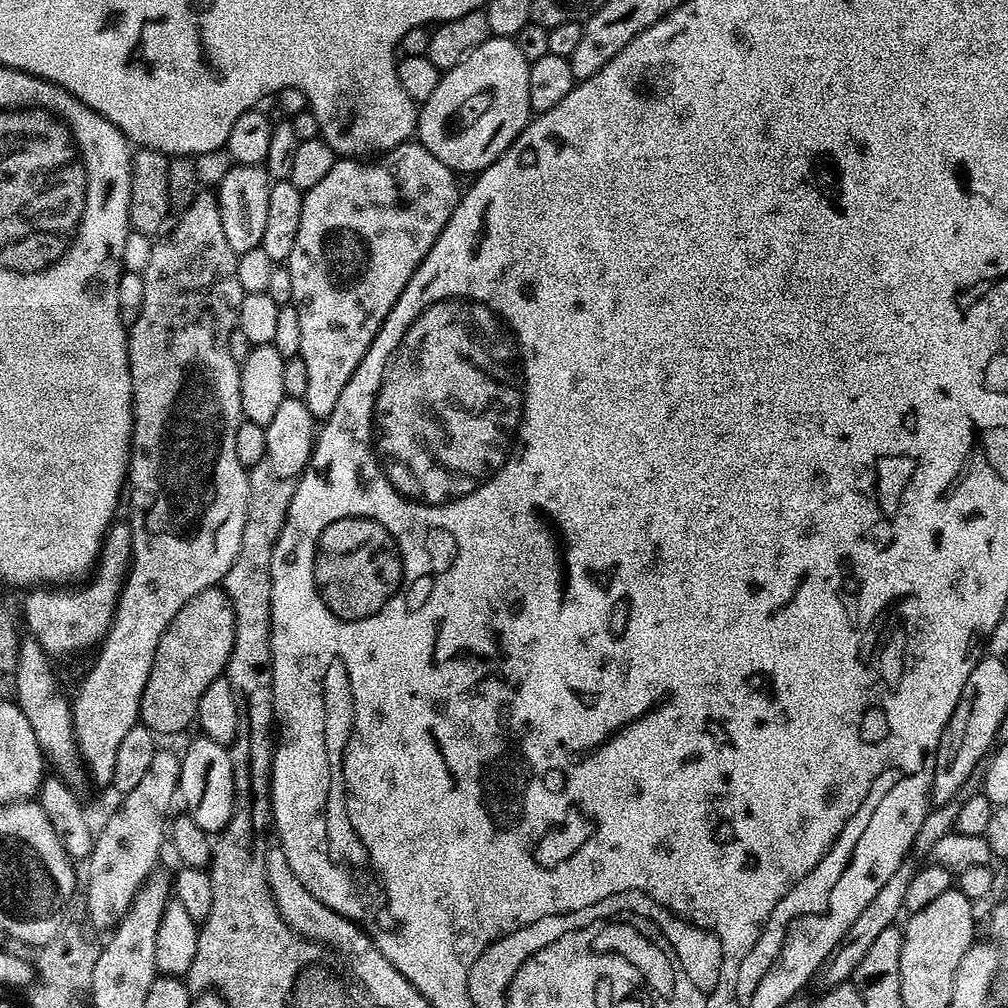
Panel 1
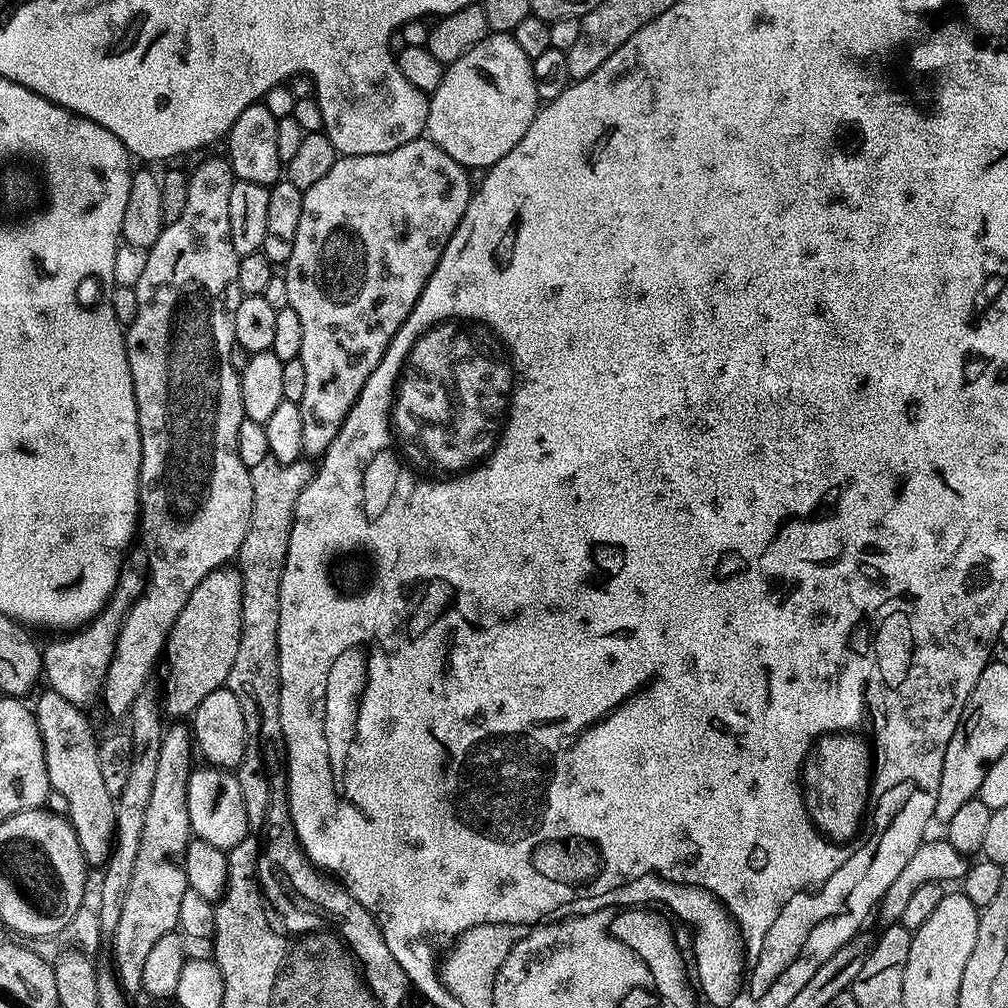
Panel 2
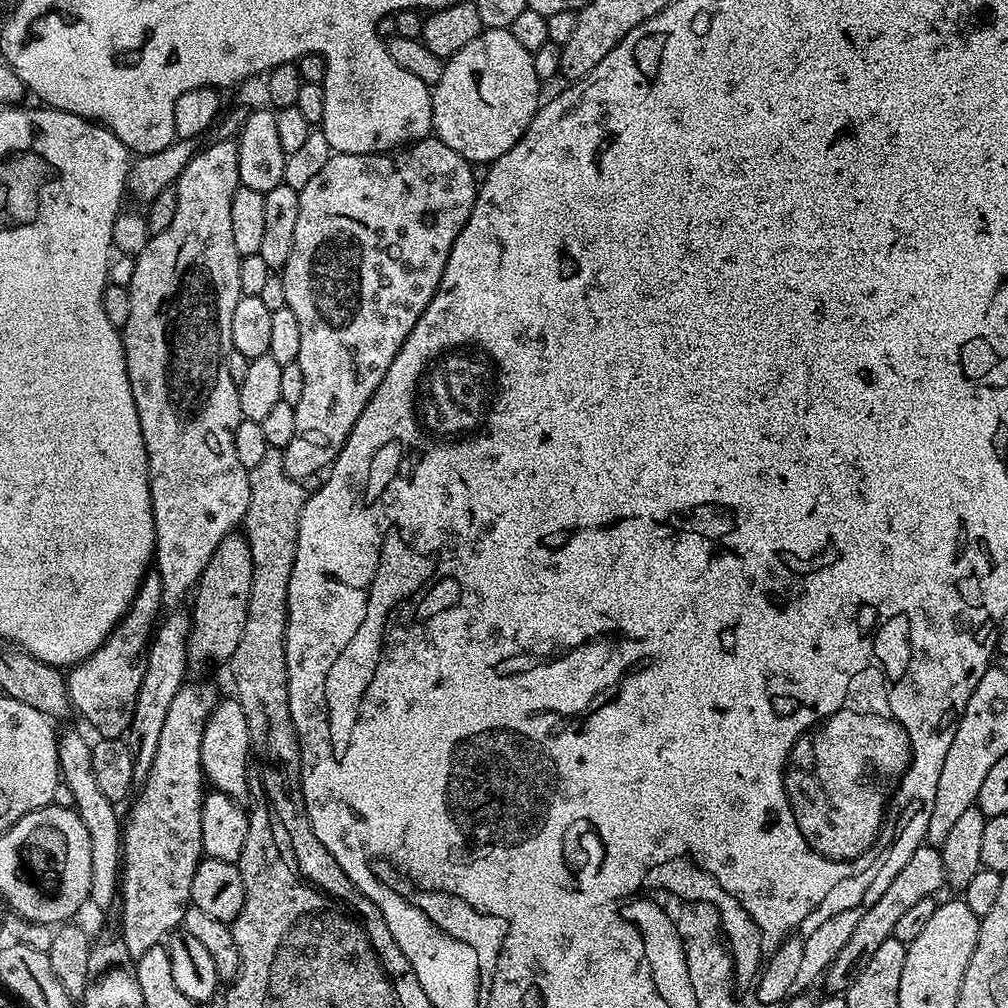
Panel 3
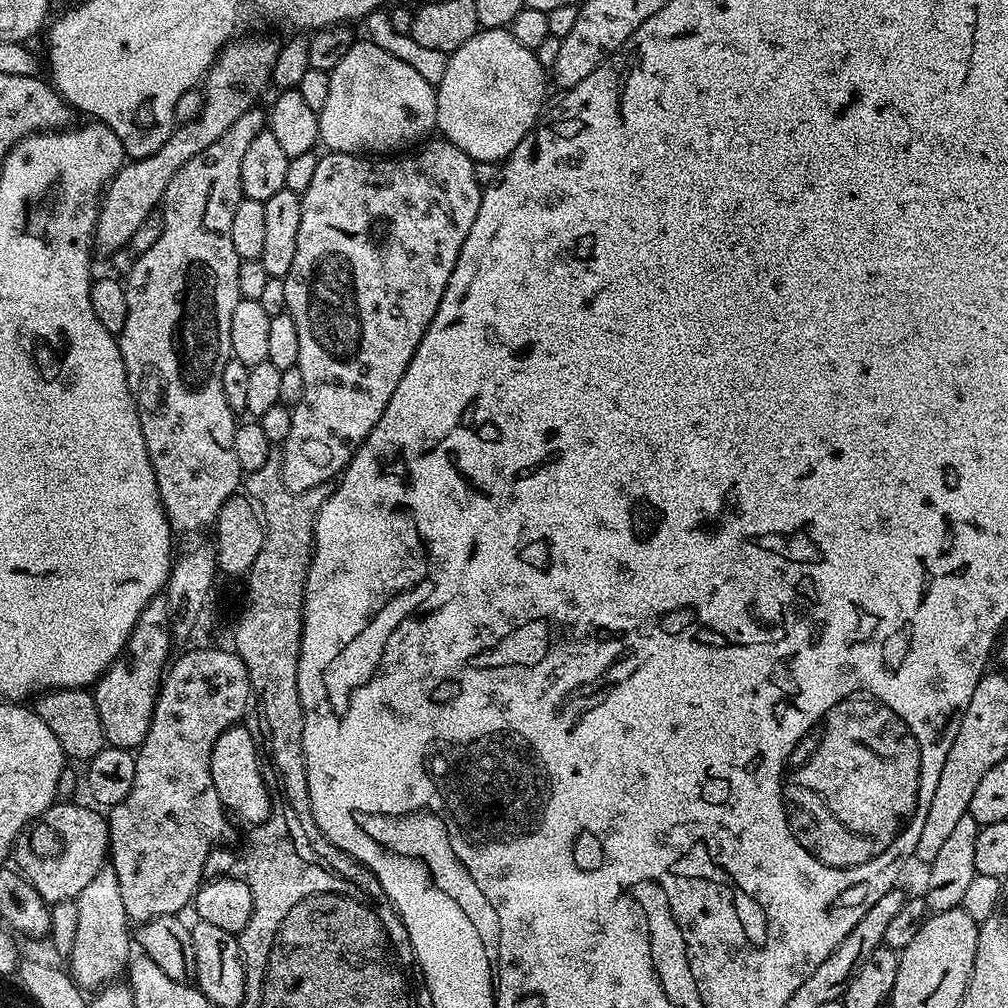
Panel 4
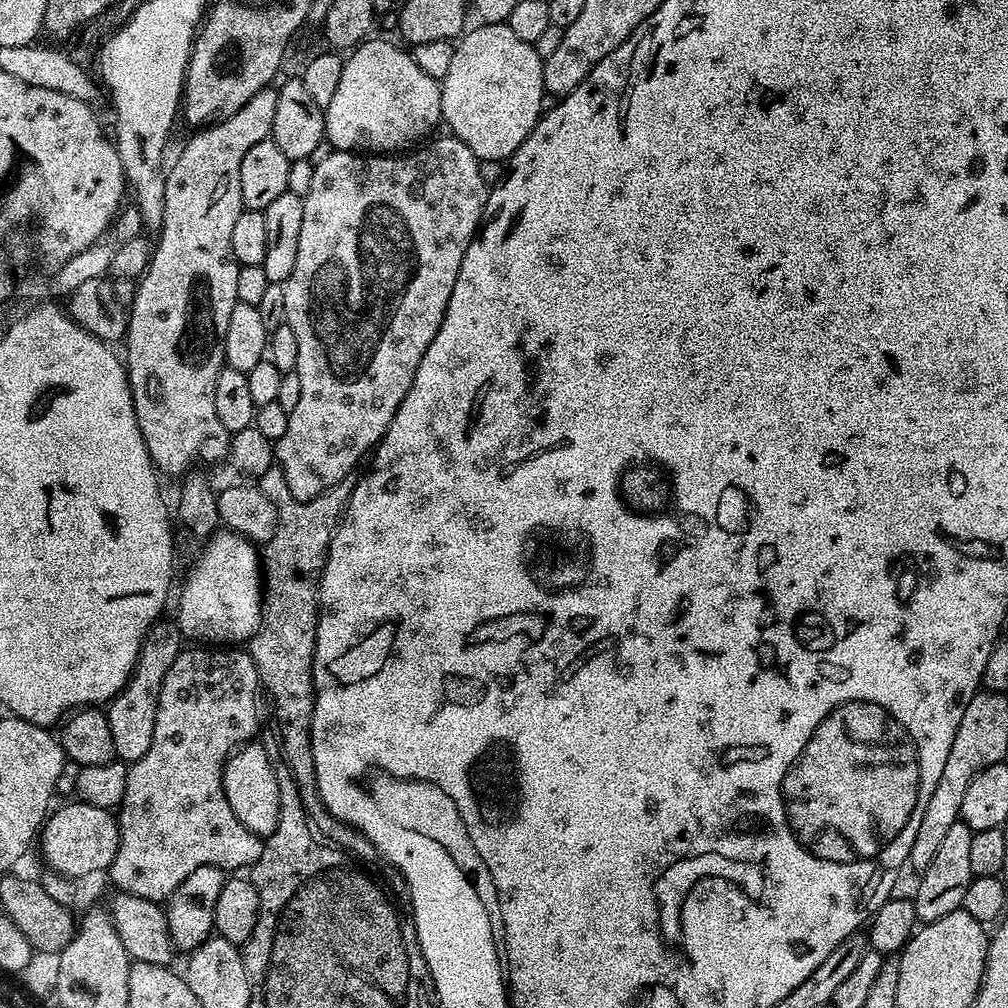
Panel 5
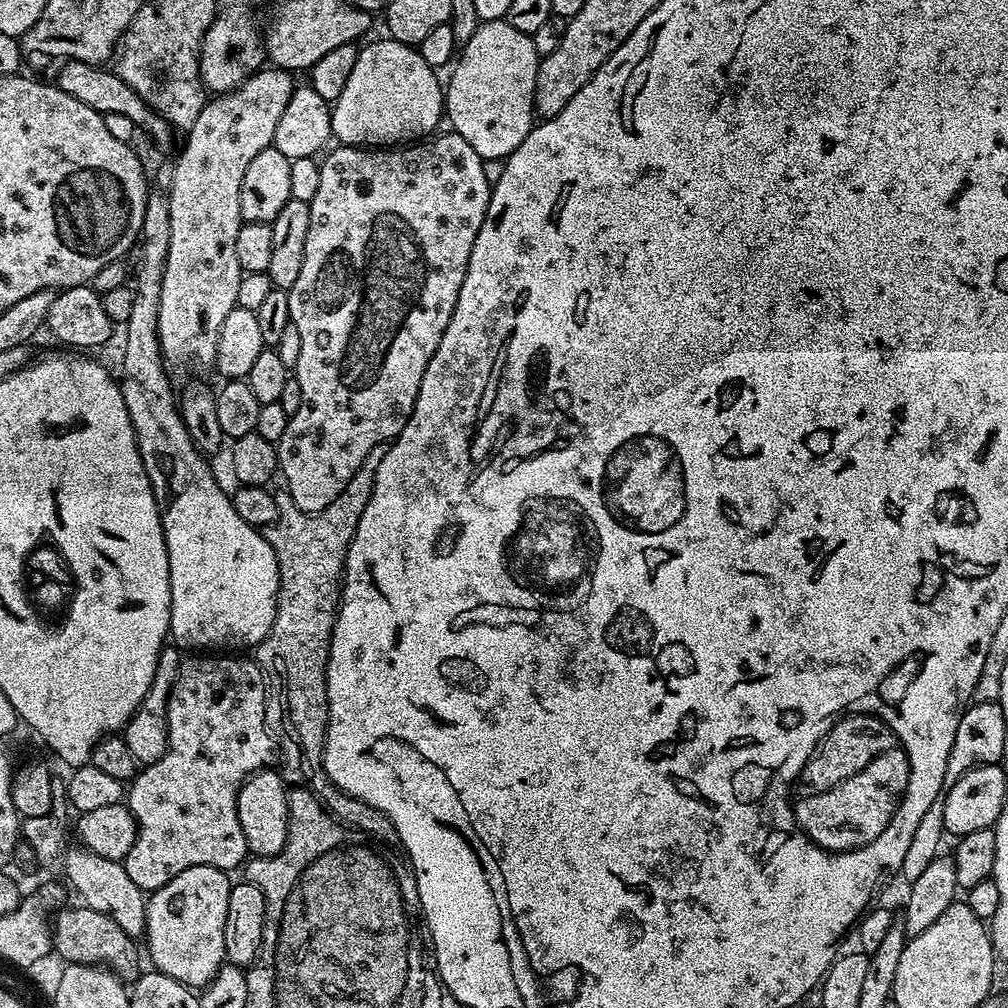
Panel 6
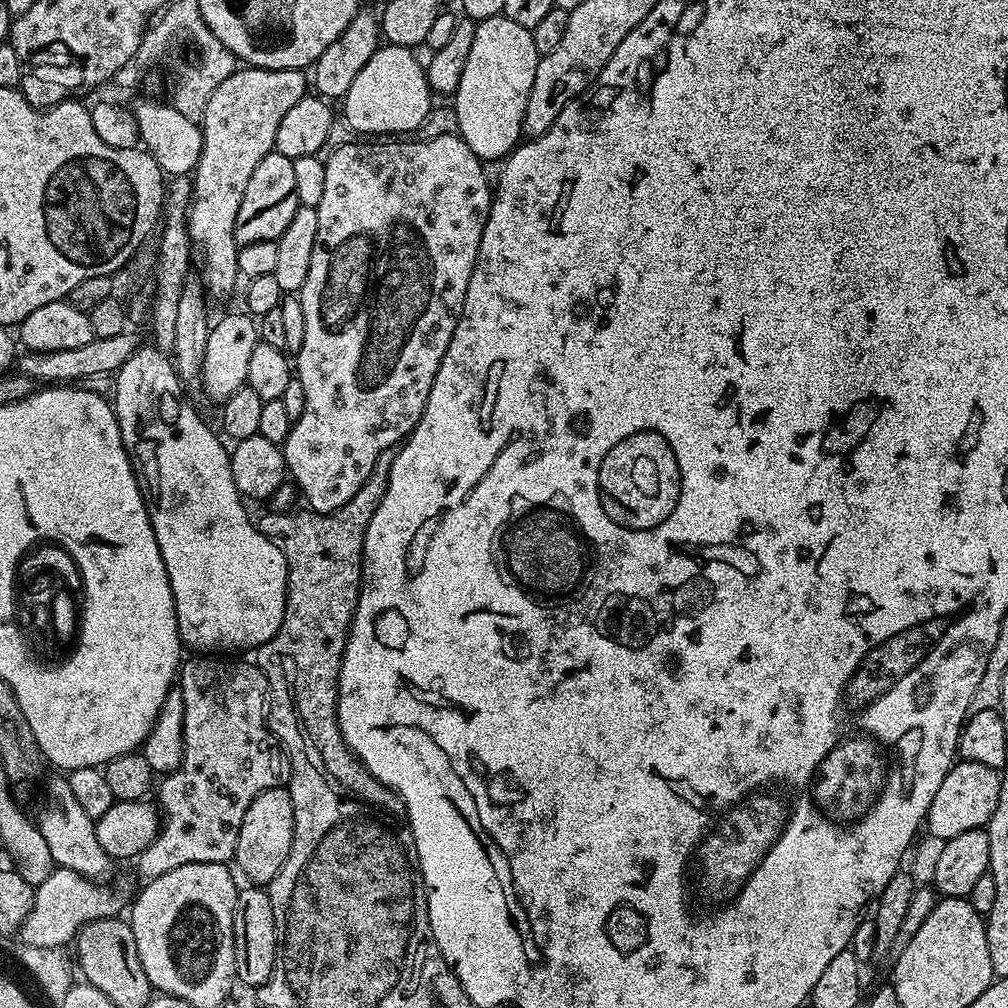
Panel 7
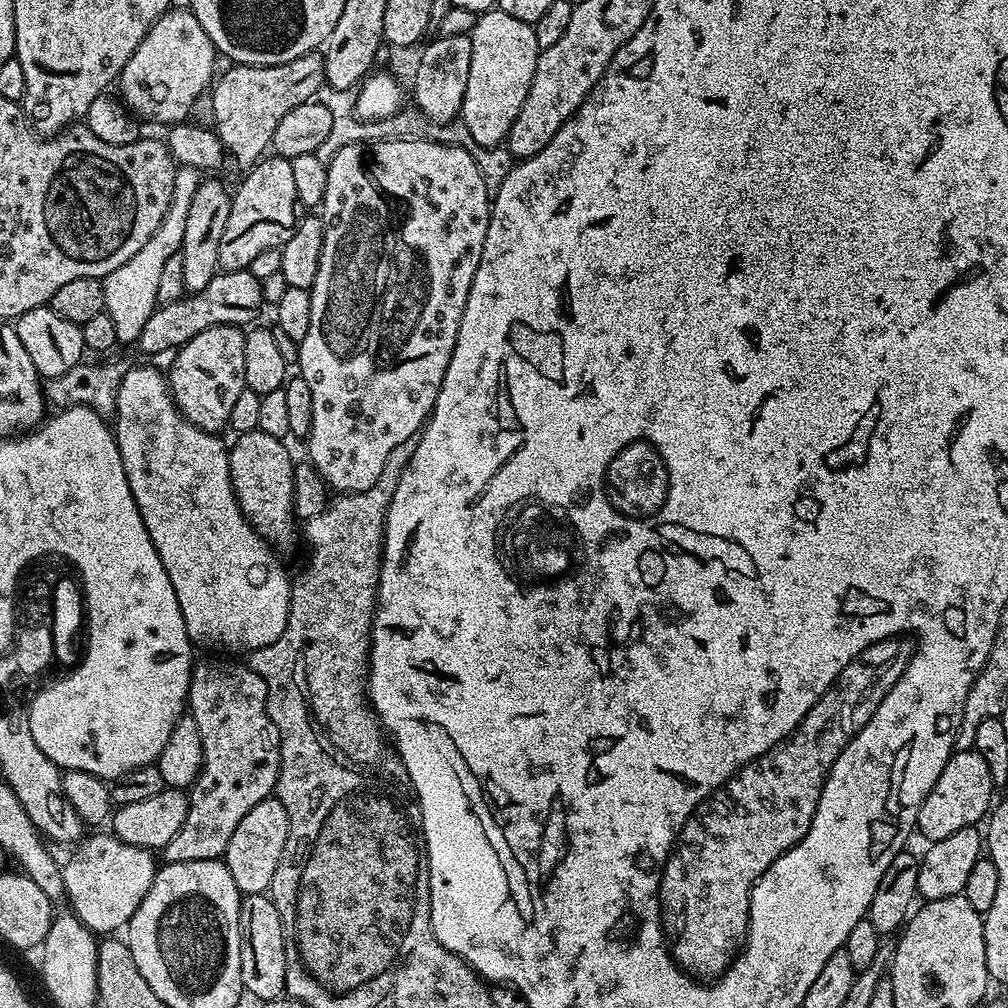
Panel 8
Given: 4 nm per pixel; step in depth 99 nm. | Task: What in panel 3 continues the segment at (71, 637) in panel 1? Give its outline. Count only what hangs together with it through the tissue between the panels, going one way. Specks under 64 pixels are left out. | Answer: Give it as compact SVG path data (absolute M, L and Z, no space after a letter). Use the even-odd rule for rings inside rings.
M149 570L140 579L140 588L128 612L116 623L116 629L102 642L102 646L98 646L98 650L94 650L94 654L81 664L73 664L67 669L68 703L75 711L76 708L80 711L81 718L97 732L97 737L118 740L131 726L135 699L146 674L149 645L157 629L160 608L164 607L160 576Z

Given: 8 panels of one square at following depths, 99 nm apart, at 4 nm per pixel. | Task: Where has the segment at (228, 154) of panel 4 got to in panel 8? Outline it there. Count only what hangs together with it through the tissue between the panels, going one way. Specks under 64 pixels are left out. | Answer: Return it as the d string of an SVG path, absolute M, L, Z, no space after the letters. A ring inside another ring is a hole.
M315 51L278 66L237 64L229 69L229 72L219 73L210 92L214 110L212 123L225 153L243 166L251 166L271 149L274 129L278 122L282 122L283 116L290 114L294 106L309 103L322 87L324 57Z

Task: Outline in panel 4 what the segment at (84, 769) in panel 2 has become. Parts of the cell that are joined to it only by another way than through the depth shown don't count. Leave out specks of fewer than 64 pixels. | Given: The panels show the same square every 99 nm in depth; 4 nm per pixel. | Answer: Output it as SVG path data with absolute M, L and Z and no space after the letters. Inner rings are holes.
M105 862L100 867L100 872L90 878L86 890L82 890L75 902L78 906L78 931L72 951L66 957L66 964L69 964L67 967L72 979L81 989L99 990L125 975L134 952L130 928L128 932L130 921L122 902L122 890L118 886L118 874L114 874L111 863Z

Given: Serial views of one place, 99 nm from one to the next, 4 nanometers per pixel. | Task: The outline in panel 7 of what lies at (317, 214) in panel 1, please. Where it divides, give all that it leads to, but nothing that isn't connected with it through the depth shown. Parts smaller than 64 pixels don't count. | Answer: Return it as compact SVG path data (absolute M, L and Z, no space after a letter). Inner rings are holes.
M459 135L451 136L429 136L427 138L419 138L420 140L412 140L416 138L404 138L401 144L392 144L396 142L364 142L368 144L358 144L351 142L341 146L341 148L333 150L329 156L329 160L324 162L325 166L325 185L323 187L322 200L315 207L318 214L318 238L314 238L314 254L310 257L310 274L306 274L306 282L300 287L298 299L302 302L302 314L306 314L306 338L302 338L302 350L295 353L294 356L294 376L302 382L302 390L306 393L306 410L302 410L300 417L294 421L292 429L288 437L284 439L282 451L284 454L284 466L287 475L290 477L292 484L298 489L302 500L305 500L307 507L313 512L333 512L341 508L346 502L350 502L350 498L354 498L354 494L358 494L358 490L362 490L362 486L370 478L370 474L374 470L374 466L378 462L378 458L383 452L393 451L405 438L414 430L414 426L422 418L422 410L426 406L426 398L430 398L430 386L434 386L434 378L438 374L438 366L442 366L442 358L446 354L446 346L450 346L450 338L454 338L454 330L460 321L460 315L464 309L464 299L466 298L466 290L470 286L470 274L476 268L476 259L480 253L480 243L482 242L482 234L484 227L488 221L488 215L492 209L493 189L486 182L486 174L484 166L474 154L474 150L470 150L470 146L466 146L466 142L460 139Z

